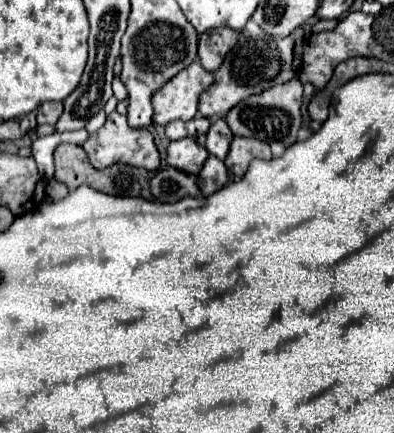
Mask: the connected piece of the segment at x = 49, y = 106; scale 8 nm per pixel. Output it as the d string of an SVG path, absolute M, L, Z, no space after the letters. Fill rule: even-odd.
M45 102L37 110L37 124L55 124L63 114L61 102Z

